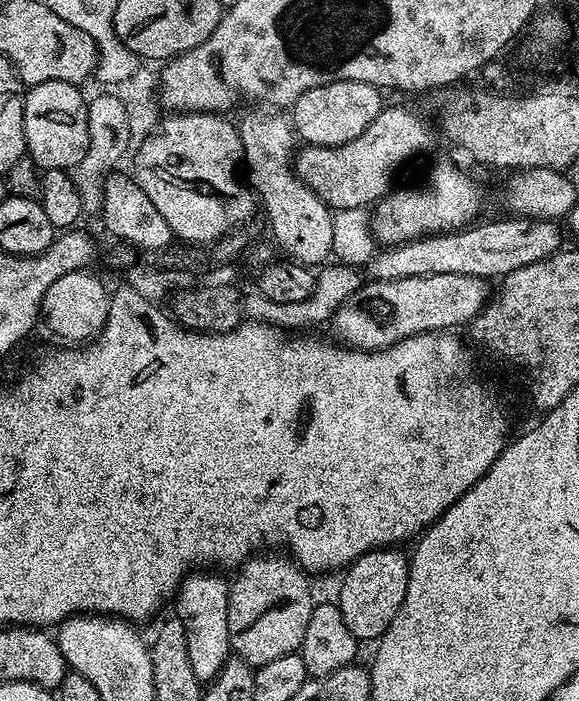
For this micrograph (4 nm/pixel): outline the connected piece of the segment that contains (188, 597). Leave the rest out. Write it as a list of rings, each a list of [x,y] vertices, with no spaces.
[[[196,570],[180,581],[178,591],[175,593],[176,600],[175,619],[182,622],[186,630],[186,654],[190,654],[190,670],[201,682],[211,682],[222,670],[225,660],[230,656],[230,626],[228,625],[228,590],[229,581],[220,576],[211,576],[211,571]]]

